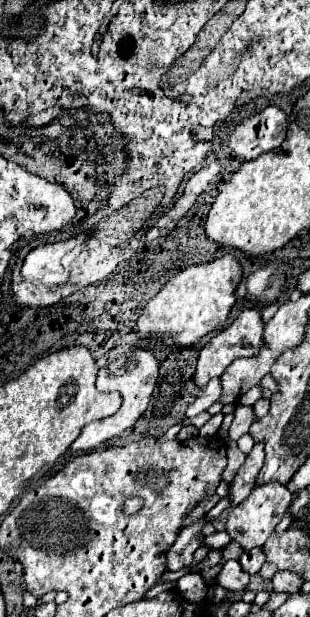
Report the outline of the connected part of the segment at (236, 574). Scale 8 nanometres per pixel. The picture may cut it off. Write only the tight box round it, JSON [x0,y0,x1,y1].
[217,561,249,591]

